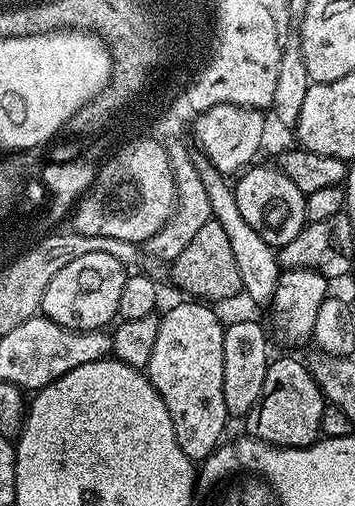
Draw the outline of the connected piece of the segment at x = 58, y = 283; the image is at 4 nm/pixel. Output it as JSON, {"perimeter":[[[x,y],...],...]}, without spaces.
{"perimeter":[[[102,252],[81,255],[67,263],[67,267],[63,267],[63,271],[59,271],[51,279],[47,291],[44,292],[42,314],[69,329],[83,331],[106,328],[107,323],[116,318],[119,295],[123,292],[126,276],[126,266],[121,265],[115,255]]]}

